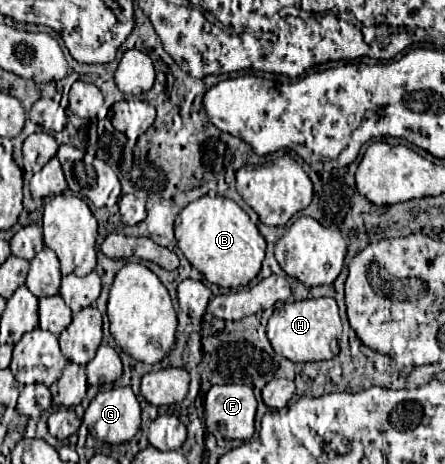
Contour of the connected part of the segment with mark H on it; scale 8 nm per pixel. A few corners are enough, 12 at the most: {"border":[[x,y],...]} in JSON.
{"border":[[333,298],[285,302],[267,338],[295,364],[333,358]]}

